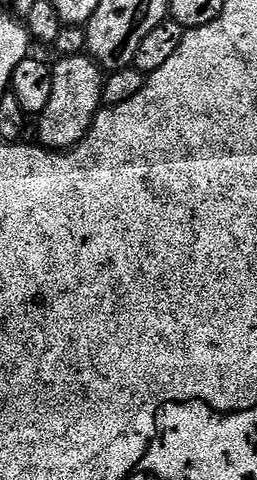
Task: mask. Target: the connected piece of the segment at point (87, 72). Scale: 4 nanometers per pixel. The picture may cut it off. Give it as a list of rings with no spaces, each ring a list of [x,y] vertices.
[[[80,54],[77,56],[64,56],[56,59],[53,64],[53,98],[49,98],[49,106],[45,106],[43,115],[38,117],[39,124],[38,143],[44,148],[52,150],[66,150],[75,147],[87,137],[88,130],[93,126],[95,115],[104,107],[103,82],[105,73],[90,56]]]

